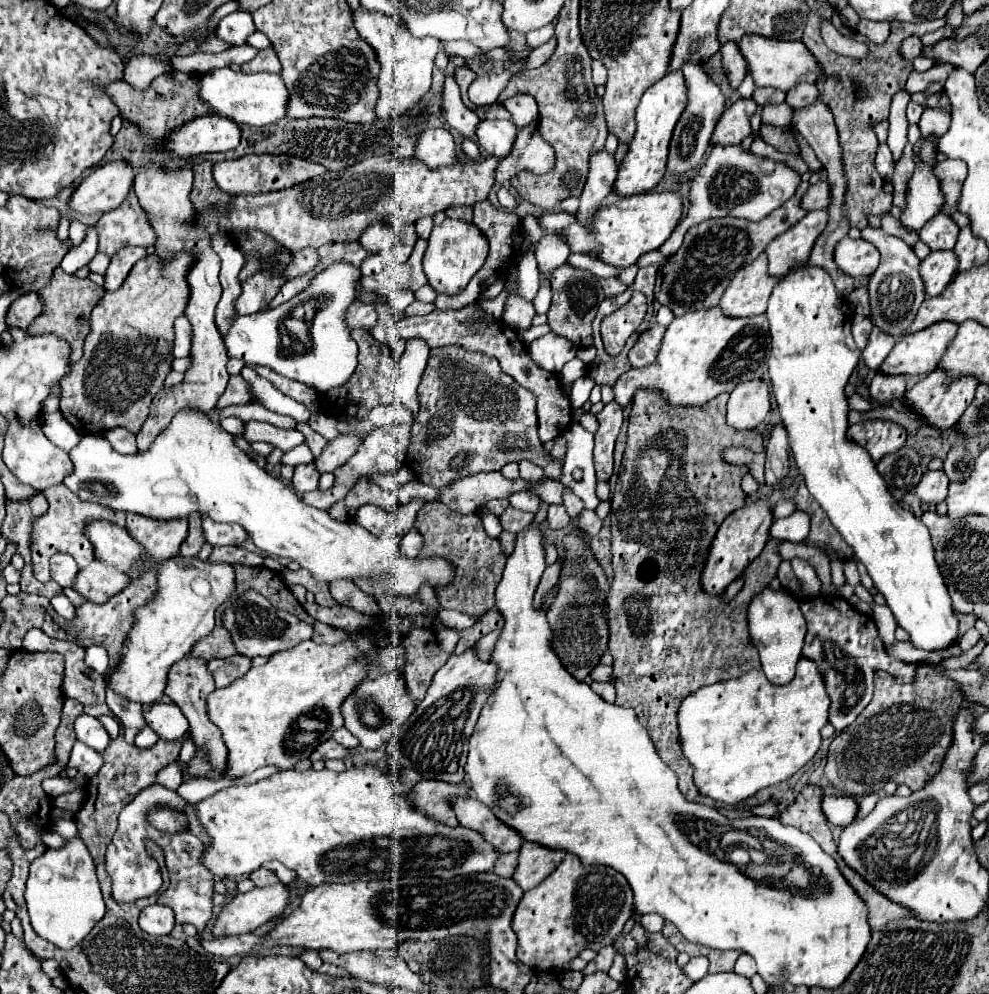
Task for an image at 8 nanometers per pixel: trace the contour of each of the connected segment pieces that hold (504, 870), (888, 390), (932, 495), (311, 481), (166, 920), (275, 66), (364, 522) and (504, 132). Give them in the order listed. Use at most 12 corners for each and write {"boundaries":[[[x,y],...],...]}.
{"boundaries":[[[517,852],[501,854],[493,866],[495,874],[509,876],[517,866]],[[875,374],[869,392],[881,406],[905,394],[905,376]],[[943,470],[923,474],[915,494],[925,504],[947,498],[947,474]],[[311,464],[295,468],[293,486],[299,494],[319,486],[319,474]],[[163,904],[141,910],[139,926],[165,936],[175,926],[173,910]],[[261,50],[241,66],[247,74],[275,72],[281,64],[273,50]],[[373,504],[361,506],[355,522],[373,536],[387,526],[389,514]],[[483,120],[477,144],[509,156],[517,128],[509,120]]]}

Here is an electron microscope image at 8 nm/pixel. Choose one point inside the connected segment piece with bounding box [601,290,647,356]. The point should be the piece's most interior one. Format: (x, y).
(615, 329)

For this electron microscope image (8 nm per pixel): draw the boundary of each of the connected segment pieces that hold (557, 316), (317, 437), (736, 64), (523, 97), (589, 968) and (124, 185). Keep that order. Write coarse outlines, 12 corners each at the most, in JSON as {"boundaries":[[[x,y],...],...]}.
{"boundaries":[[[563,264],[553,272],[551,330],[577,348],[593,344],[603,298],[627,290]],[[297,423],[314,457],[319,456],[328,441],[307,423]],[[735,42],[721,46],[723,72],[733,90],[745,78],[745,60]],[[519,94],[503,102],[517,128],[538,117],[535,99]],[[601,948],[583,974],[607,972],[613,964],[615,948]],[[125,160],[83,178],[69,212],[115,210],[133,186]]]}

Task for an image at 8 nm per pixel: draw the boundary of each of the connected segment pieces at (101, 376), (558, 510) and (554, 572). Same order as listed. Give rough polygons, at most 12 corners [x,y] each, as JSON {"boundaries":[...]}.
{"boundaries":[[[193,252],[147,254],[61,382],[79,434],[137,434],[171,372]],[[549,506],[549,530],[567,528],[571,522],[563,506]],[[559,560],[543,572],[537,598],[537,608],[541,608],[545,590],[559,580]]]}

